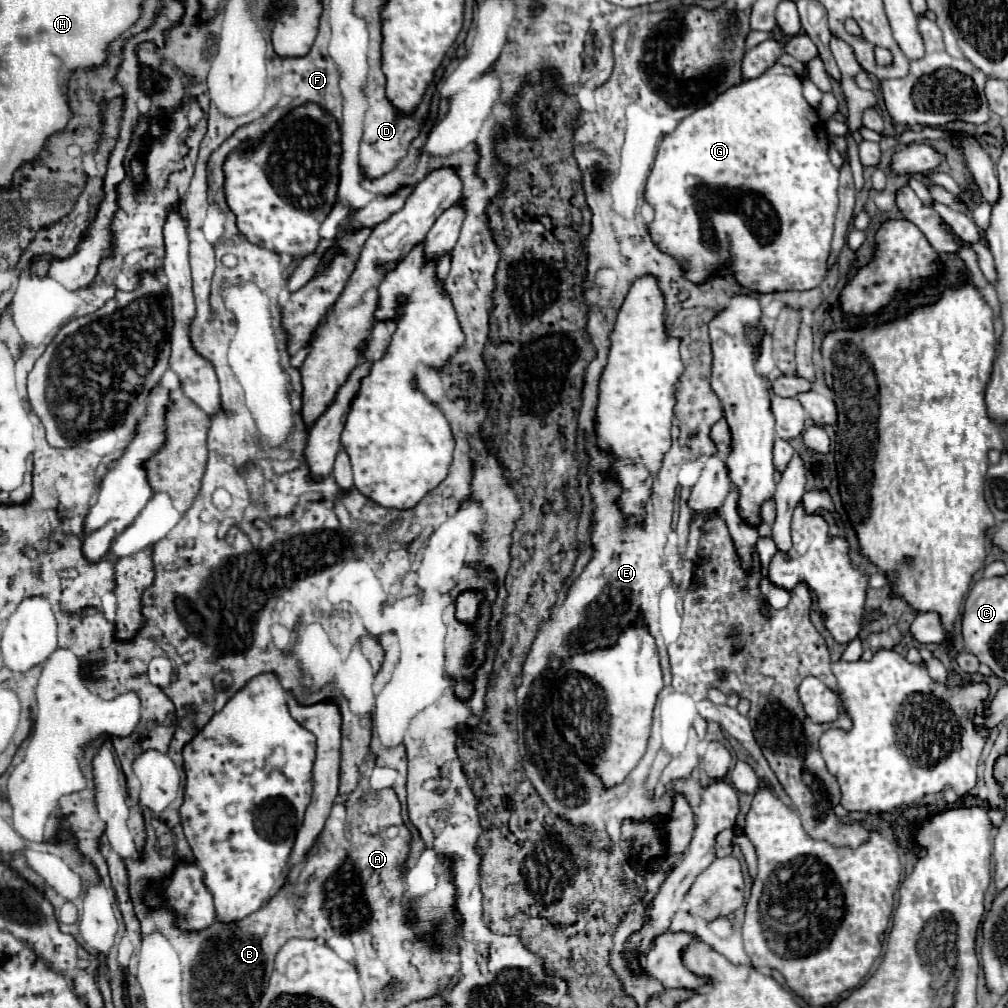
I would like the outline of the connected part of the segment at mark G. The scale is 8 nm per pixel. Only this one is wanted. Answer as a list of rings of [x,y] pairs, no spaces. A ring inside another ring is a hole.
[[[774,64],[768,72],[764,72],[758,78],[744,80],[738,86],[728,88],[722,92],[714,102],[698,108],[692,116],[686,116],[672,134],[664,136],[658,156],[654,162],[654,168],[650,172],[648,184],[646,184],[646,202],[654,210],[654,220],[650,222],[650,234],[652,240],[658,244],[660,250],[674,256],[682,268],[686,270],[686,278],[692,282],[704,282],[710,272],[724,266],[724,262],[730,262],[724,272],[732,272],[736,280],[758,292],[778,292],[778,290],[810,290],[816,288],[828,268],[828,256],[830,256],[830,242],[832,242],[832,230],[834,230],[834,214],[838,208],[838,168],[828,158],[828,134],[824,132],[824,124],[820,124],[820,118],[816,110],[804,100],[802,96],[802,84],[808,80],[808,66],[804,66],[802,72],[796,72],[790,66]]]

